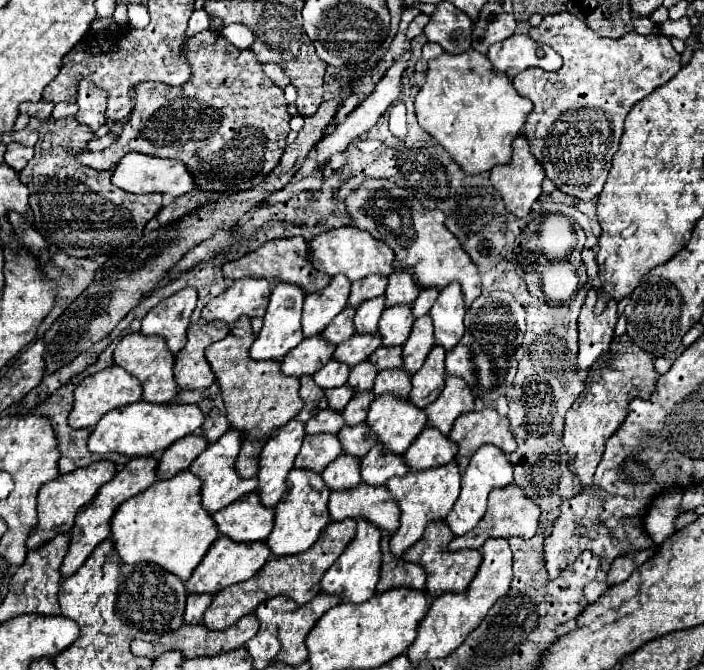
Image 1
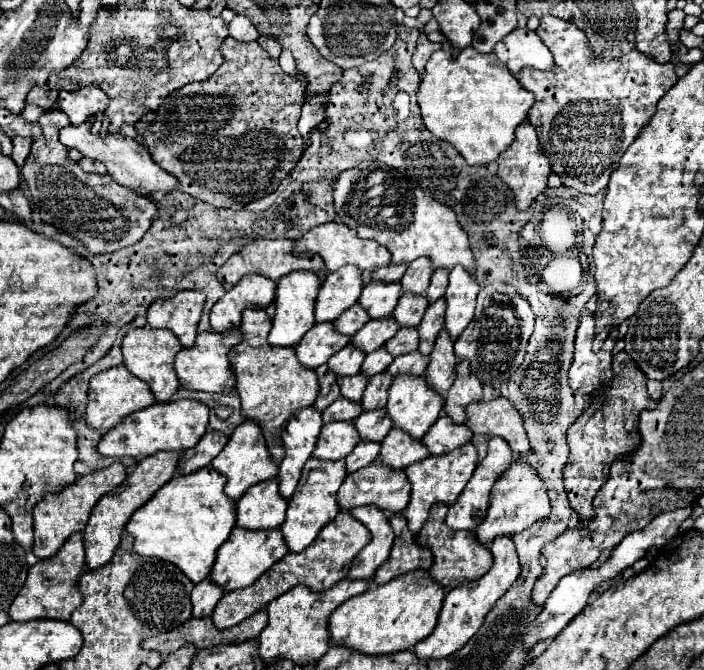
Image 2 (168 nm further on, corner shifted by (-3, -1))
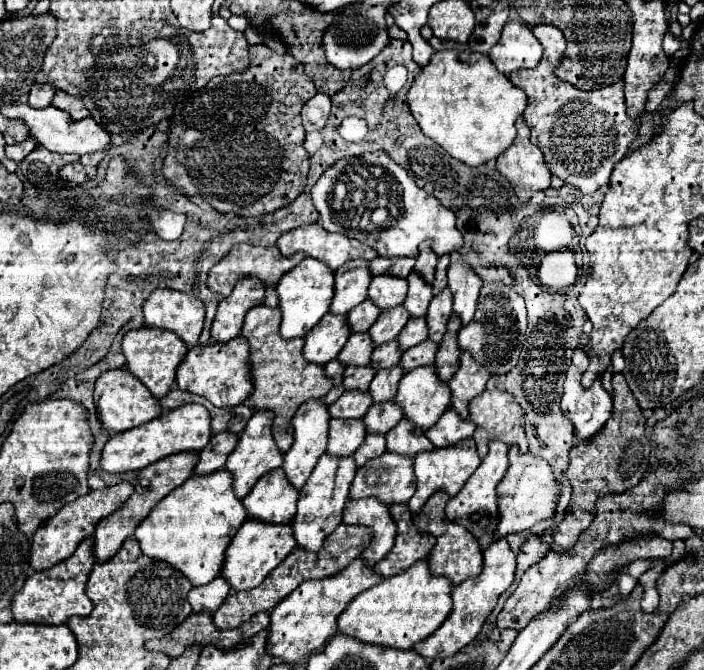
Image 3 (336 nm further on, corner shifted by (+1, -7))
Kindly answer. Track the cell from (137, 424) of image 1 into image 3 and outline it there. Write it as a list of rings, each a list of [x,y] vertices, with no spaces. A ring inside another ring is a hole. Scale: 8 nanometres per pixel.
[[[183,405],[175,411],[163,413],[157,419],[143,423],[139,427],[127,429],[123,433],[113,435],[101,455],[101,467],[107,473],[125,473],[125,471],[139,471],[145,469],[147,465],[165,459],[175,453],[183,451],[201,451],[207,447],[211,439],[211,415],[203,405]]]

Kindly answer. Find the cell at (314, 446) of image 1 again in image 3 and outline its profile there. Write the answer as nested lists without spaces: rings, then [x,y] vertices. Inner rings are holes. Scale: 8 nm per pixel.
[[[331,419],[327,453],[333,457],[351,457],[365,441],[367,429],[361,419]]]

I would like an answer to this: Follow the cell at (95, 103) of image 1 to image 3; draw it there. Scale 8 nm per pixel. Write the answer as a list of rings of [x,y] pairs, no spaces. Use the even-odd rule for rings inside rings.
[[[61,89],[55,91],[55,97],[53,97],[51,105],[55,105],[55,107],[67,111],[67,113],[69,113],[73,119],[77,119],[77,121],[89,117],[89,111],[85,109],[85,103],[81,103],[81,97],[71,97],[71,95],[67,95],[67,93],[61,91]]]

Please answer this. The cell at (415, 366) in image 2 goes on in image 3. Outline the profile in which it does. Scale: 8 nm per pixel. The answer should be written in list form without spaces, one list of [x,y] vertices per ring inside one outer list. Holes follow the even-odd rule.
[[[423,341],[411,349],[407,349],[401,357],[401,367],[403,371],[411,371],[415,367],[421,367],[421,365],[433,365],[435,363],[435,353],[437,353],[437,343],[433,341]]]

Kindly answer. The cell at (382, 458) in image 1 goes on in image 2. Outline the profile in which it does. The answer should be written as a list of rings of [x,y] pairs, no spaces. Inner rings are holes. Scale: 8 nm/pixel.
[[[399,429],[389,431],[389,435],[381,441],[379,451],[379,459],[391,469],[405,469],[411,463],[425,459],[427,455],[429,453],[425,453],[421,441],[413,441],[407,433],[401,433]]]

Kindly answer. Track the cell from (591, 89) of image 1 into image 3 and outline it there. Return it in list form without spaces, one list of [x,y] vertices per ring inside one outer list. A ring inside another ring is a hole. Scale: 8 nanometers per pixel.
[[[535,25],[533,35],[543,45],[543,57],[541,57],[539,65],[535,69],[519,69],[519,71],[513,71],[509,75],[509,79],[519,89],[523,89],[529,97],[527,107],[523,111],[523,119],[525,119],[527,127],[531,129],[531,143],[535,143],[543,151],[545,163],[553,175],[561,177],[563,181],[579,187],[581,193],[589,195],[609,181],[615,163],[619,163],[627,155],[629,143],[635,139],[635,131],[639,127],[639,121],[629,121],[629,117],[627,117],[625,99],[623,99],[623,81],[609,85],[605,89],[599,89],[599,91],[581,91],[581,89],[569,85],[569,83],[565,83],[553,75],[553,67],[557,67],[563,51],[567,47],[567,41],[557,27]]]

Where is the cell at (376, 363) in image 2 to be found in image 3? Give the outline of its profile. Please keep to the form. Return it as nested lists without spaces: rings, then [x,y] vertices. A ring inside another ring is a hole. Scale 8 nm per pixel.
[[[393,339],[389,343],[383,343],[383,345],[377,345],[375,351],[373,351],[373,357],[371,357],[371,365],[375,367],[375,371],[379,369],[387,369],[387,367],[393,367],[399,363],[401,359],[401,349],[399,349],[399,343]]]

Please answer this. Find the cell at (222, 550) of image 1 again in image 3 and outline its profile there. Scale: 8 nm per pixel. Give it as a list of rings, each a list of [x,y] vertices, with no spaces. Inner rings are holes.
[[[247,519],[241,529],[237,531],[237,535],[233,537],[229,549],[227,549],[227,557],[225,557],[225,565],[221,575],[231,583],[231,589],[235,591],[249,591],[257,585],[263,583],[263,579],[297,547],[295,535],[291,525],[273,525],[273,523],[261,523],[261,519]]]

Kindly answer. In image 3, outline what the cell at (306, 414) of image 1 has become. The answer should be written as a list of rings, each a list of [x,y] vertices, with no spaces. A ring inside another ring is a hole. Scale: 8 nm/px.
[[[333,359],[333,361],[329,361],[325,365],[325,371],[327,371],[325,375],[329,375],[333,379],[333,389],[323,399],[325,399],[327,405],[331,405],[331,403],[335,403],[345,393],[345,387],[343,387],[343,371],[345,371],[345,365],[341,361]]]

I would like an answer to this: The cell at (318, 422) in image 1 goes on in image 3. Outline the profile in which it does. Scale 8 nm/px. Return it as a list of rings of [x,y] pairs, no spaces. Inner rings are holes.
[[[345,391],[331,407],[331,417],[339,419],[361,419],[367,409],[373,405],[373,399],[367,391]]]

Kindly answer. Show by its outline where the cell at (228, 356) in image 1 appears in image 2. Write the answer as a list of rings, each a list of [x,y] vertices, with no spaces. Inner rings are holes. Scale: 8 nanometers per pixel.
[[[245,309],[241,321],[243,341],[231,347],[227,357],[235,375],[235,391],[241,399],[241,415],[249,421],[255,421],[261,427],[271,459],[279,463],[281,457],[285,457],[285,451],[281,449],[283,427],[297,411],[313,405],[319,385],[315,371],[303,369],[293,349],[269,349],[267,343],[269,329],[271,329],[271,319],[267,317],[265,311]]]

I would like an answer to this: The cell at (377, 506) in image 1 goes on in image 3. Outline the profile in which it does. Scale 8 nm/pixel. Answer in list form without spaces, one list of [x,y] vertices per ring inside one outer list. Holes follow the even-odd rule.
[[[383,453],[381,457],[365,463],[351,485],[349,499],[377,497],[379,501],[407,503],[415,493],[413,457]]]

